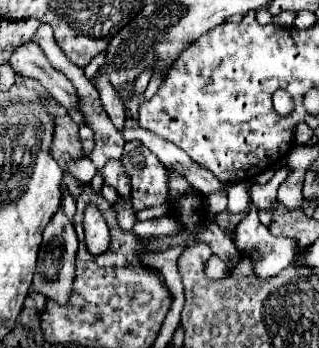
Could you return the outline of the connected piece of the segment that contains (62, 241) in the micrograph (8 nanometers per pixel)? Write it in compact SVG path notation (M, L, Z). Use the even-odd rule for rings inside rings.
M61 212L53 216L53 220L45 226L43 230L43 244L39 250L39 260L37 260L37 272L33 278L33 290L43 294L47 300L53 300L61 306L69 304L71 292L73 292L73 280L75 280L75 260L77 260L77 234L69 218Z

